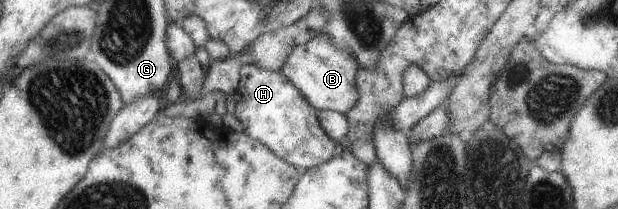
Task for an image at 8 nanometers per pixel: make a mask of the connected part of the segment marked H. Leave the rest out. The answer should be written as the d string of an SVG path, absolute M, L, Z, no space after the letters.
M243 64L238 84L229 94L235 101L232 115L239 121L241 132L299 171L314 168L337 153L336 144L319 125L318 110L303 99L281 70L267 71L255 64Z

